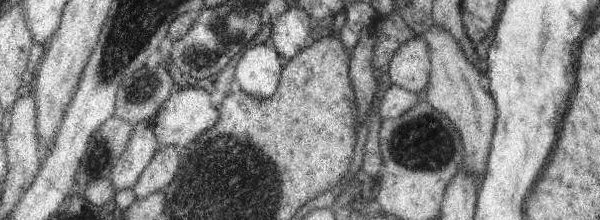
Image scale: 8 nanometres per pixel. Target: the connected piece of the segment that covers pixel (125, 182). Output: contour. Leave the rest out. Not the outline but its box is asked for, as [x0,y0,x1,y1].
[107,119,159,191]

